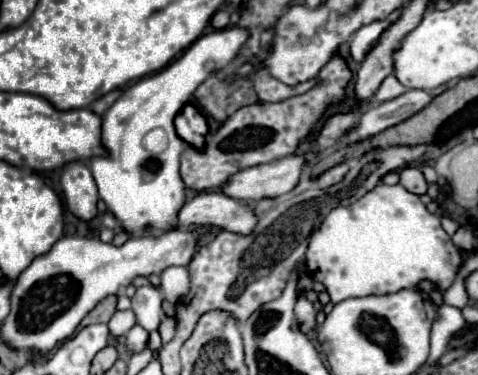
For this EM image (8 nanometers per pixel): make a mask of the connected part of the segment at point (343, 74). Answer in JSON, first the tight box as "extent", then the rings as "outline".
{"extent":[180,52,352,192],"outline":[[[336,52],[328,64],[318,72],[318,82],[308,92],[300,96],[292,96],[274,104],[250,104],[230,118],[226,118],[214,134],[206,136],[204,148],[186,146],[180,160],[180,174],[184,178],[186,188],[196,192],[216,190],[224,186],[238,170],[266,164],[284,156],[290,156],[298,150],[298,144],[308,138],[314,130],[314,124],[322,118],[330,104],[338,104],[346,100],[346,86],[352,78],[352,70],[346,60]]]}

